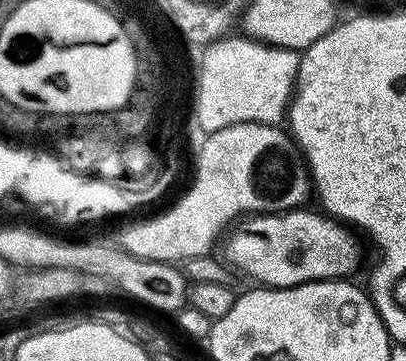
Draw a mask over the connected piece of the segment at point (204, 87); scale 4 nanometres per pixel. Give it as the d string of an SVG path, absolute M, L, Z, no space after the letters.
M228 36L202 49L197 122L208 134L233 123L278 125L285 117L299 75L300 53L245 36Z

